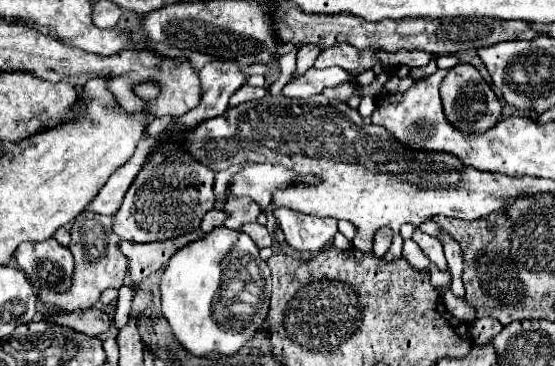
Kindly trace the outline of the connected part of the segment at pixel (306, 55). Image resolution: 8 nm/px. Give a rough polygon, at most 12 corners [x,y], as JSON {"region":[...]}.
{"region":[[301,46],[297,52],[295,76],[313,66],[319,52],[315,46]]}

